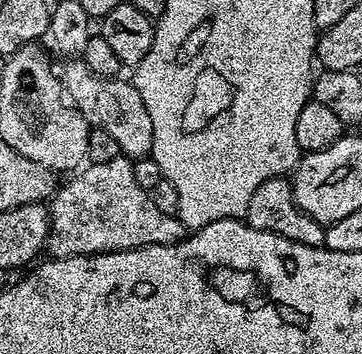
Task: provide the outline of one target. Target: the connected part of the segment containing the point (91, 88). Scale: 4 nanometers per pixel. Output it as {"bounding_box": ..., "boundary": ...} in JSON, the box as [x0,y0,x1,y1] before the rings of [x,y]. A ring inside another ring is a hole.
{"bounding_box":[61,61,153,161],"boundary":[[[67,61],[61,67],[61,82],[66,98],[70,106],[79,111],[85,117],[85,121],[91,127],[103,127],[114,139],[117,140],[120,152],[126,158],[134,161],[150,156],[153,149],[153,120],[149,118],[149,112],[145,110],[145,101],[141,101],[141,93],[137,93],[134,82],[123,80],[123,77],[108,77],[93,73],[91,68],[82,61]]]}

